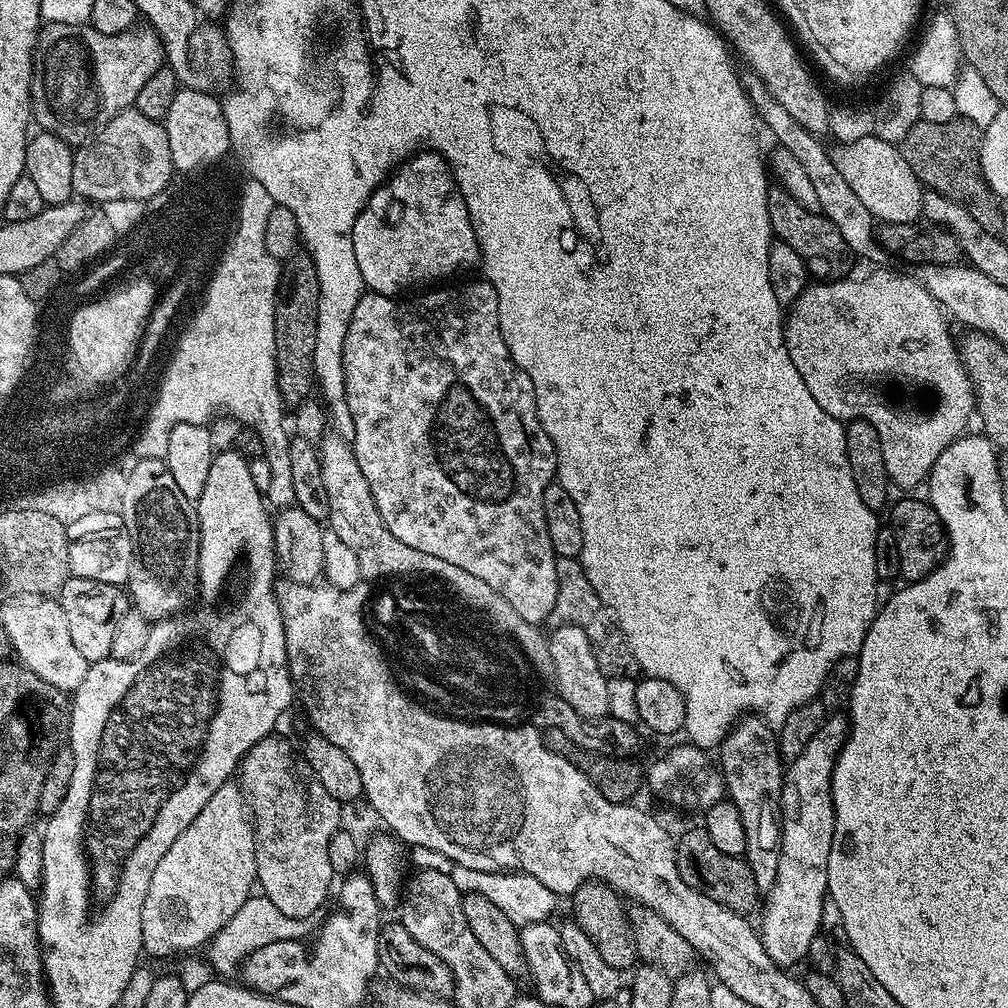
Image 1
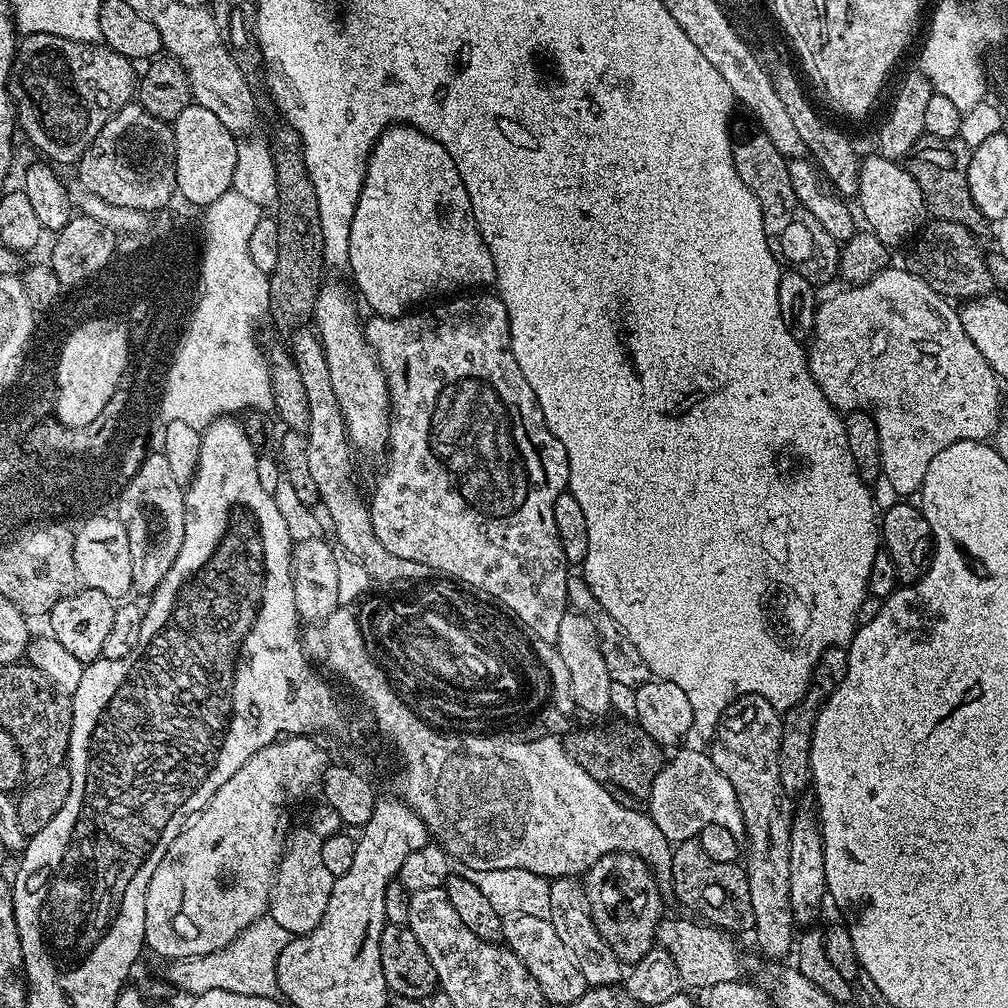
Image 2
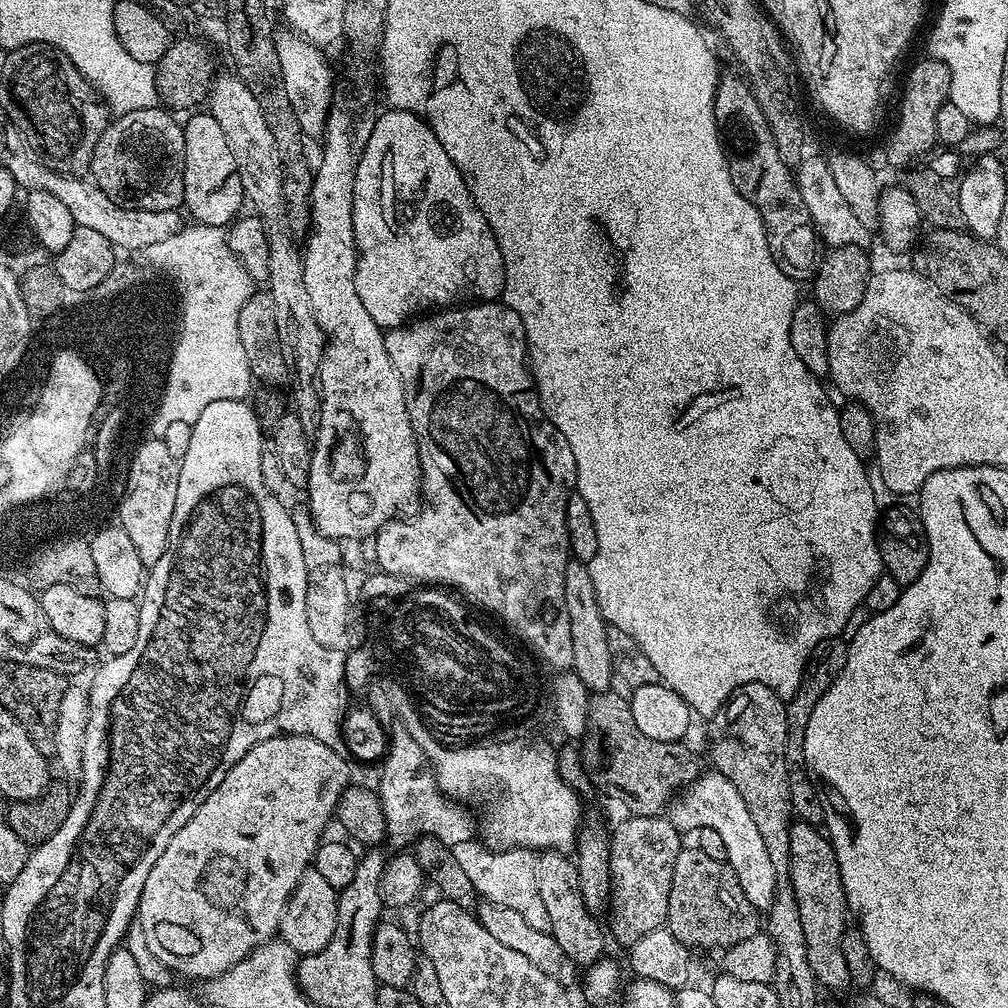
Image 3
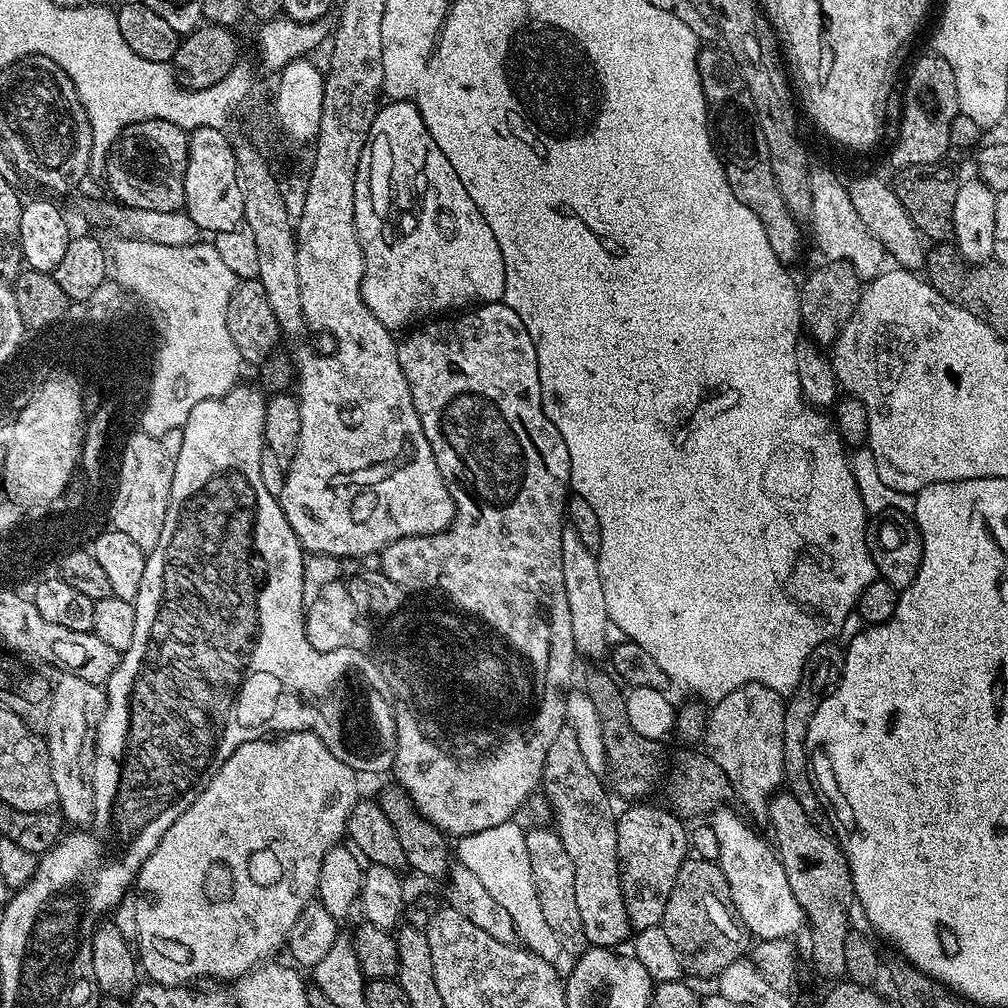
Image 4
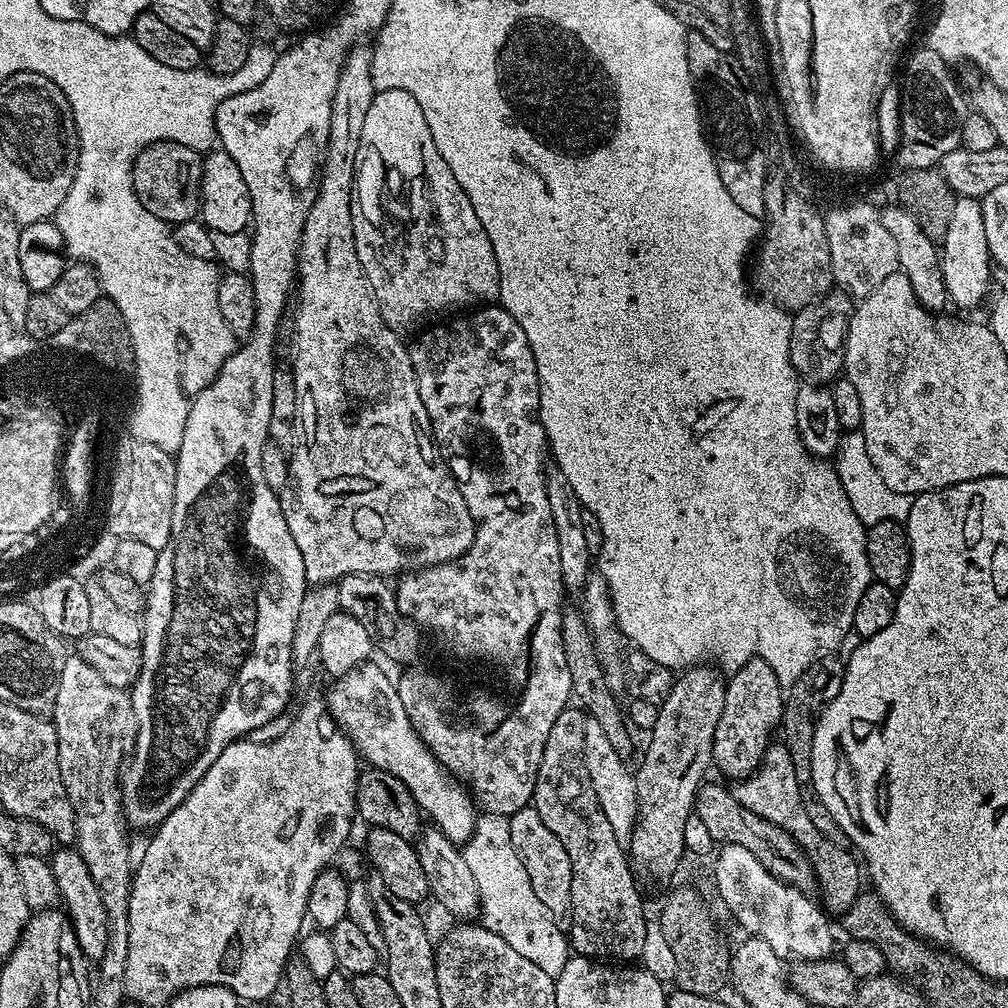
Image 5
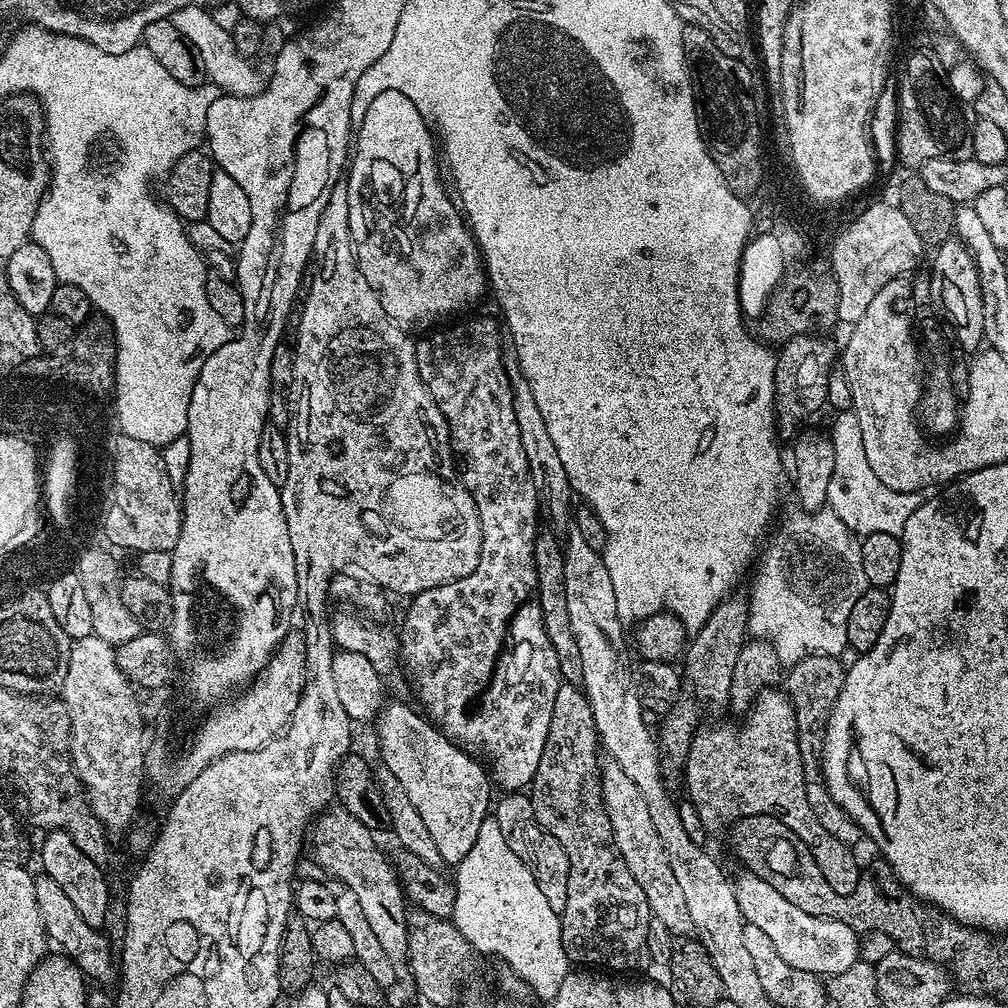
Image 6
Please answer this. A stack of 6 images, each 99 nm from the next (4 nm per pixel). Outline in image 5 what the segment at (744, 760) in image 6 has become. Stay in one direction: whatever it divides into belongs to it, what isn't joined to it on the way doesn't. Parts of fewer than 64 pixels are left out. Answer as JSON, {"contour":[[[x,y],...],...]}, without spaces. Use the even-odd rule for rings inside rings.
{"contour":[[[769,743],[760,767],[752,775],[743,777],[737,784],[740,785],[735,785],[736,797],[738,802],[742,802],[742,806],[746,806],[746,810],[754,810],[754,814],[769,818],[793,816],[796,819],[794,835],[802,846],[802,850],[810,858],[812,869],[816,872],[819,891],[824,891],[825,901],[823,900],[823,903],[825,905],[833,904],[836,908],[841,907],[840,909],[855,904],[857,896],[862,891],[862,885],[860,885],[860,876],[862,880],[861,861],[848,848],[830,842],[830,838],[826,838],[826,834],[822,834],[822,830],[818,830],[818,826],[814,826],[810,814],[806,814],[806,806],[802,802],[794,762],[790,759],[790,750],[786,750],[784,743]]]}

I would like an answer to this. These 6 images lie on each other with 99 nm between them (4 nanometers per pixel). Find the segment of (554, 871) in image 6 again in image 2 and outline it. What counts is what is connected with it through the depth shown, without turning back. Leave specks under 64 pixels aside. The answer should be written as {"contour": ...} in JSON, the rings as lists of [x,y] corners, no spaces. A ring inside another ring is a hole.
{"contour":[[[555,877],[550,883],[550,914],[547,919],[571,954],[589,987],[617,985],[623,977],[622,962],[617,959],[610,946],[598,934],[593,919],[590,918],[585,902],[583,885],[575,877]]]}

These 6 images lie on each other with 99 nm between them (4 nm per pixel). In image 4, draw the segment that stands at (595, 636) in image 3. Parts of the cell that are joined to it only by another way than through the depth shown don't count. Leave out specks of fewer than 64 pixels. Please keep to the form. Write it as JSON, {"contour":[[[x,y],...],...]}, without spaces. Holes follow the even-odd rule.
{"contour":[[[570,526],[562,534],[562,582],[566,582],[566,602],[570,605],[574,646],[581,657],[596,660],[607,653],[610,621],[606,610],[606,594],[602,594],[602,578],[598,574],[597,553],[586,550],[578,534]]]}

